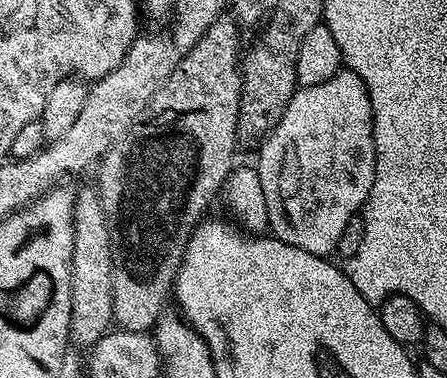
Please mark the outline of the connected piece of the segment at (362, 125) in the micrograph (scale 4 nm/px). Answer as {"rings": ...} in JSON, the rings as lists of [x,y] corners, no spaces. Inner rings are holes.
{"rings":[[[343,68],[332,76],[332,80],[324,80],[324,84],[312,84],[295,90],[292,100],[288,100],[288,108],[276,124],[276,128],[261,143],[258,154],[256,169],[260,178],[260,185],[264,190],[264,201],[267,204],[267,227],[269,233],[279,238],[284,244],[292,244],[292,248],[304,248],[304,252],[312,252],[316,256],[325,258],[333,255],[340,244],[340,236],[344,236],[344,228],[348,226],[351,219],[357,217],[362,207],[368,200],[368,192],[372,192],[372,180],[376,168],[376,152],[374,151],[374,113],[370,103],[370,93],[364,84],[364,80],[356,72],[349,68]]]}

